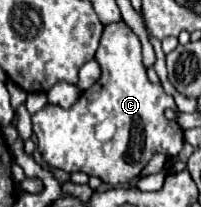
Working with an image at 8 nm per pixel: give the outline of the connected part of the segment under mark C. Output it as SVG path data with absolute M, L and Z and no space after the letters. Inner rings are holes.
M125 20L105 26L99 48L95 52L95 60L101 66L101 78L89 90L85 90L69 110L47 104L45 108L41 108L39 112L31 116L31 122L33 122L33 132L37 136L37 148L43 160L51 168L61 168L65 172L85 172L87 176L99 176L103 182L115 186L115 184L125 184L137 178L141 168L155 154L181 152L185 138L183 138L181 126L175 120L169 120L165 116L165 110L177 108L173 96L169 96L161 84L151 84L147 80L147 72L141 64L141 42L137 34L133 34L133 30L125 24ZM105 122L111 122L115 130L107 140L101 140L97 130Z

